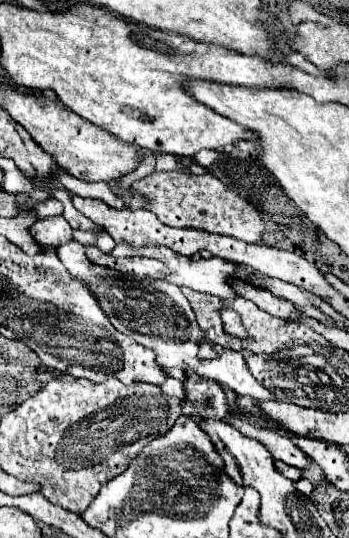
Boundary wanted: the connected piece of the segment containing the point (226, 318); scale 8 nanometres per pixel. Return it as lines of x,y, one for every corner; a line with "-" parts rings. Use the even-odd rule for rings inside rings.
230,309
222,311
222,321
224,321
224,327
228,333
238,335
238,337
246,337
246,331
244,331
238,315
234,315
234,311
230,311

